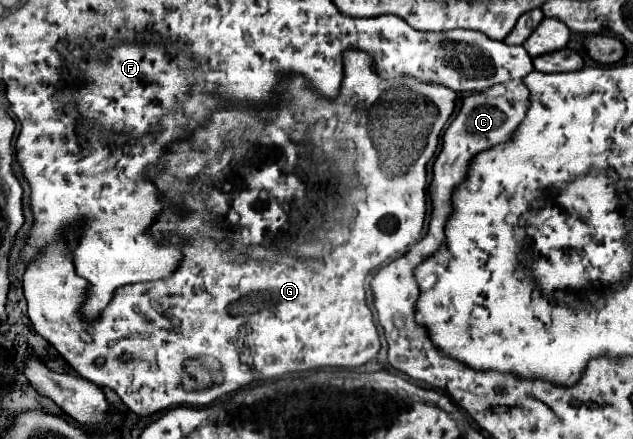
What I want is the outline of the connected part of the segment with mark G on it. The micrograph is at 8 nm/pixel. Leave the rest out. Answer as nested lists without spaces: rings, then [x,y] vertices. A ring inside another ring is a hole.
[[[346,52],[344,54],[344,82],[342,82],[342,92],[340,98],[328,100],[314,96],[300,78],[292,76],[290,80],[286,80],[286,90],[284,96],[286,100],[282,100],[280,106],[276,108],[248,108],[246,102],[233,105],[222,105],[213,110],[212,117],[215,121],[211,122],[212,126],[208,128],[198,129],[196,136],[192,142],[178,142],[174,144],[172,152],[166,154],[166,158],[162,158],[162,162],[158,162],[158,170],[162,172],[152,172],[150,178],[152,182],[158,186],[158,190],[168,196],[174,198],[174,202],[184,204],[186,208],[192,210],[192,216],[198,216],[198,248],[194,248],[194,252],[190,252],[188,256],[188,264],[180,266],[176,270],[176,274],[168,280],[157,280],[146,283],[138,283],[126,286],[122,290],[116,292],[114,300],[104,308],[104,312],[100,314],[100,318],[92,324],[86,324],[80,314],[78,308],[84,302],[84,294],[86,294],[86,280],[78,278],[72,266],[72,260],[68,256],[68,248],[66,244],[58,242],[54,246],[50,246],[48,254],[36,262],[32,262],[26,272],[24,272],[24,296],[28,300],[28,314],[30,320],[36,328],[36,332],[46,338],[60,354],[62,358],[86,380],[98,384],[98,386],[108,386],[112,388],[122,402],[138,416],[152,416],[160,410],[172,408],[172,406],[208,406],[214,400],[228,396],[232,392],[236,392],[238,388],[251,384],[254,380],[269,380],[295,375],[300,373],[308,373],[324,368],[346,368],[353,369],[366,364],[368,360],[372,360],[378,350],[381,348],[380,338],[378,338],[378,330],[374,326],[374,318],[370,308],[366,306],[366,292],[364,292],[364,280],[370,272],[370,268],[380,266],[382,262],[386,262],[388,258],[396,258],[398,254],[404,254],[408,250],[408,246],[418,241],[422,226],[424,226],[424,216],[426,216],[426,164],[428,160],[434,156],[436,146],[438,146],[438,136],[446,124],[446,120],[450,118],[450,114],[454,112],[454,100],[456,100],[456,92],[446,88],[446,86],[438,86],[438,84],[426,84],[420,82],[416,78],[398,78],[398,80],[382,80],[380,76],[376,76],[374,68],[370,66],[372,60],[366,52]],[[251,128],[254,129],[254,135],[249,133]],[[231,140],[234,143],[248,141],[252,144],[250,148],[246,148],[237,155],[228,166],[225,162],[219,161],[220,154],[231,149],[226,148],[224,142]],[[280,234],[288,234],[290,242],[302,242],[302,251],[310,251],[310,258],[304,258],[294,255],[298,258],[292,260],[292,254],[288,255],[288,251],[280,251],[280,240],[277,236]],[[210,236],[226,236],[226,238],[218,238],[214,242],[206,240]]]

